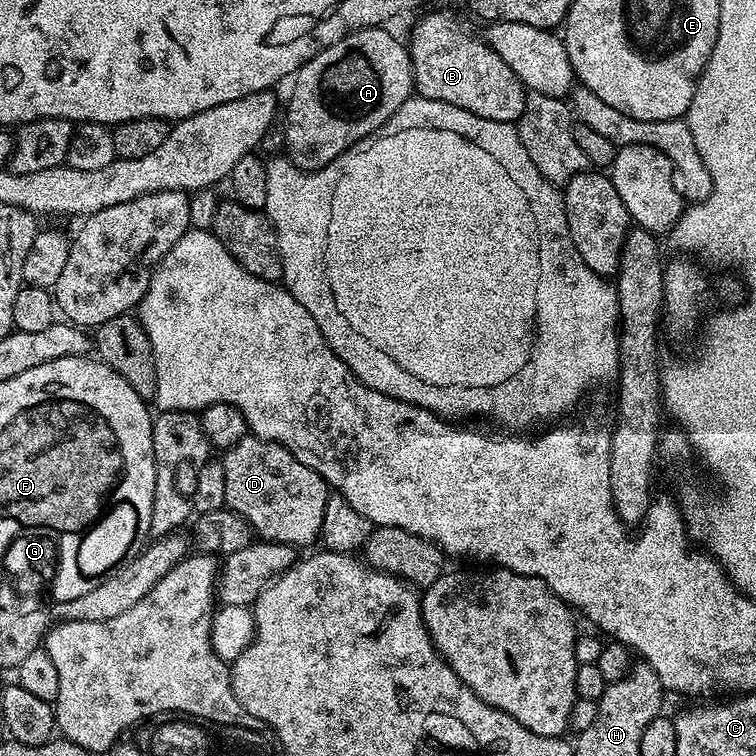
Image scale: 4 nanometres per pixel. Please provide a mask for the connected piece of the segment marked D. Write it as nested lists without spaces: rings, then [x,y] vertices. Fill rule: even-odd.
[[[246,435],[242,442],[227,449],[222,456],[226,470],[226,498],[224,503],[231,512],[242,517],[260,540],[272,540],[276,544],[316,544],[322,530],[322,513],[330,495],[328,483],[310,466],[298,462],[290,450],[273,440],[259,440],[254,435]]]

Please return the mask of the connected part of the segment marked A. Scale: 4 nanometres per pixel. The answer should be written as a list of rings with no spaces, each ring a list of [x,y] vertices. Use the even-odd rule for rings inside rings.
[[[387,27],[359,28],[346,38],[323,48],[316,56],[311,56],[291,81],[292,93],[288,96],[288,109],[283,109],[284,144],[288,147],[287,159],[302,172],[317,172],[334,158],[338,158],[350,146],[378,130],[394,113],[406,103],[414,92],[412,78],[412,58],[404,48],[388,33]]]

